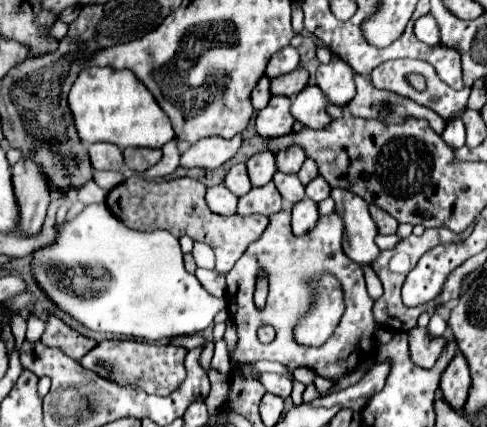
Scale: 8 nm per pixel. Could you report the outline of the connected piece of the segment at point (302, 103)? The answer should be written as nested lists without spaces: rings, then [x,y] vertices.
[[[311,84],[303,92],[293,96],[291,114],[301,124],[305,124],[309,128],[315,128],[315,130],[321,130],[321,128],[327,128],[333,120],[327,114],[325,106],[327,106],[327,96],[321,92],[321,88],[317,88],[317,84]]]

